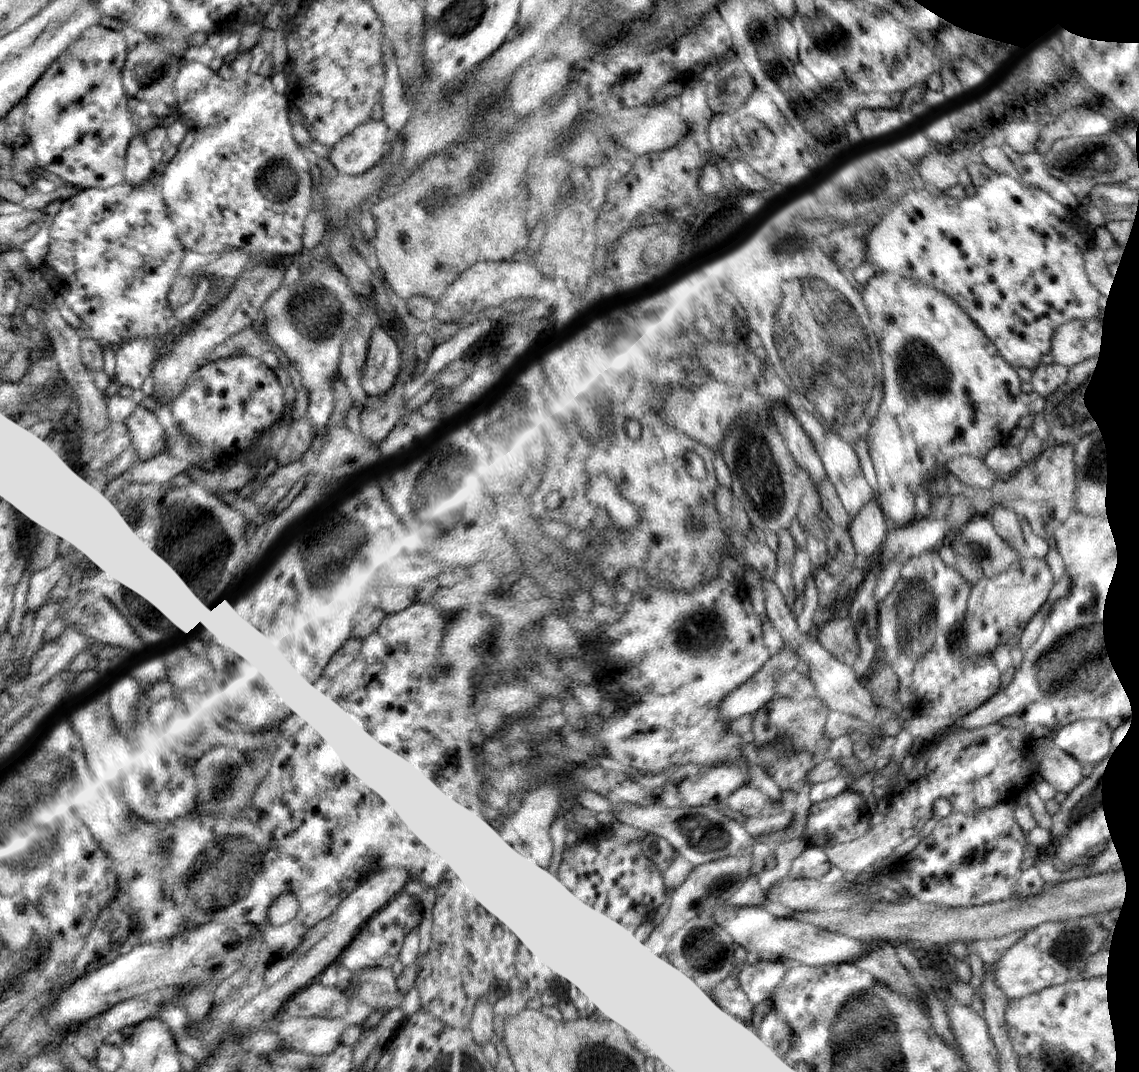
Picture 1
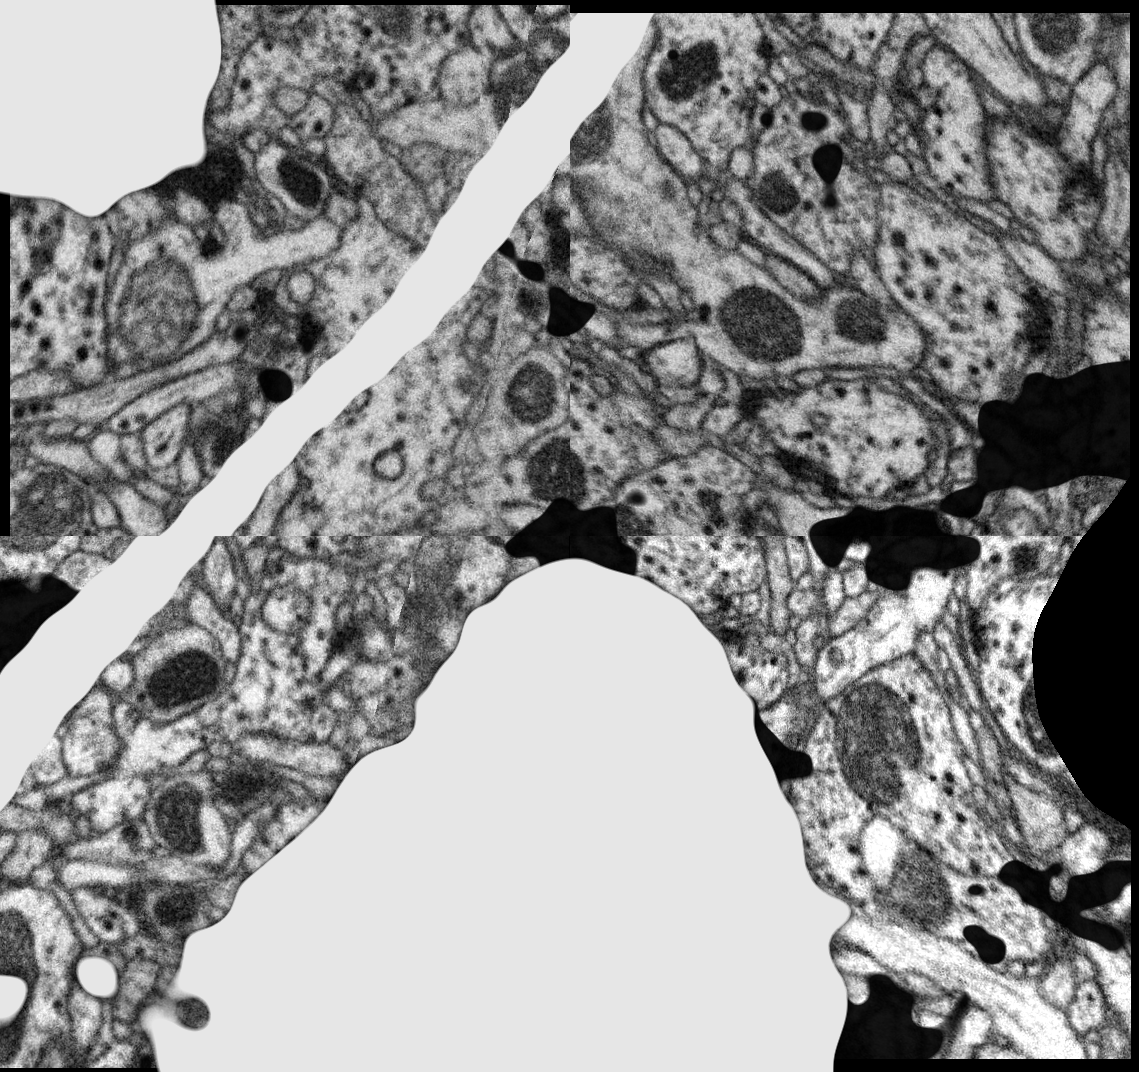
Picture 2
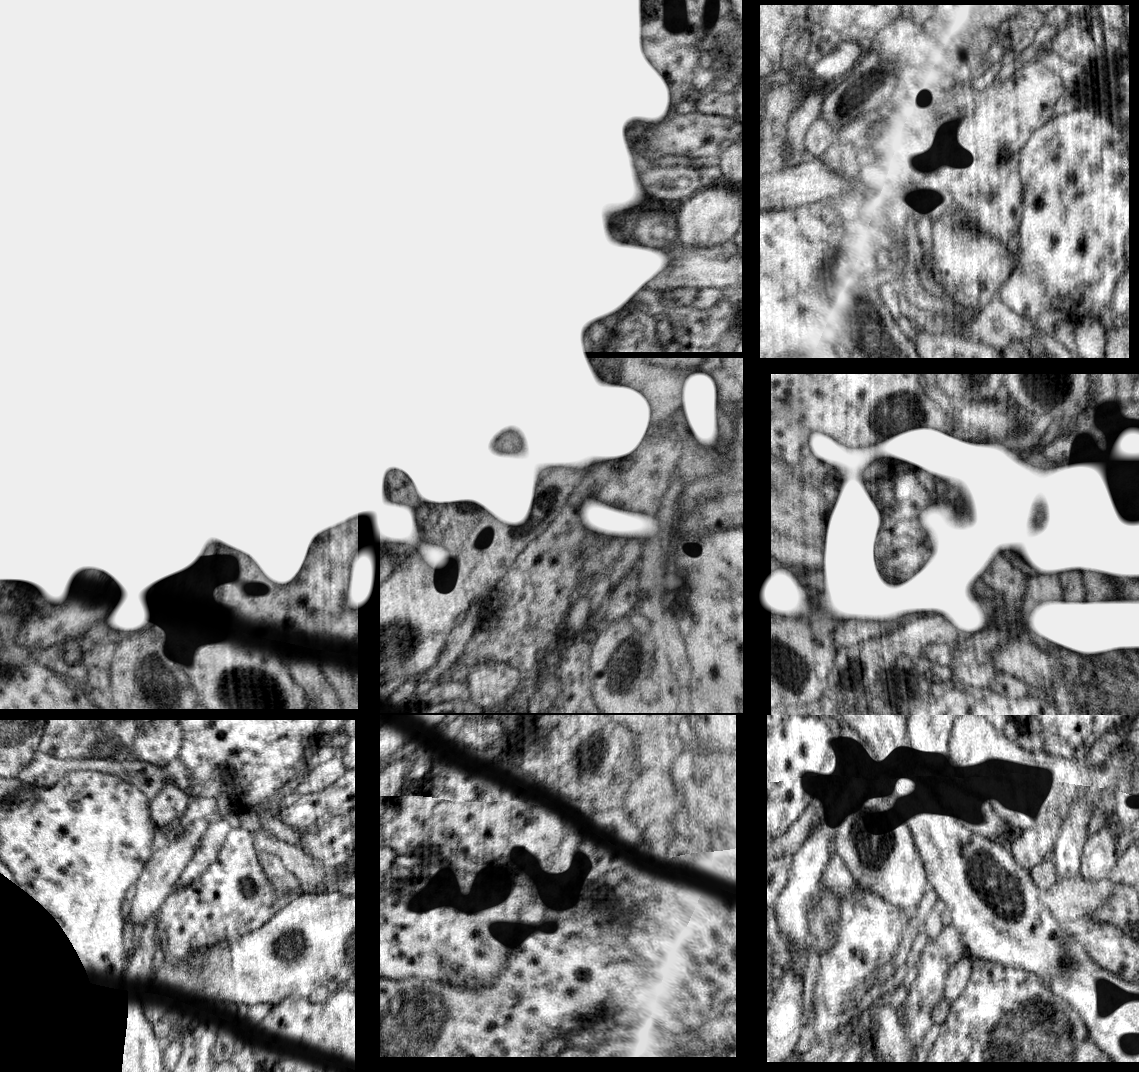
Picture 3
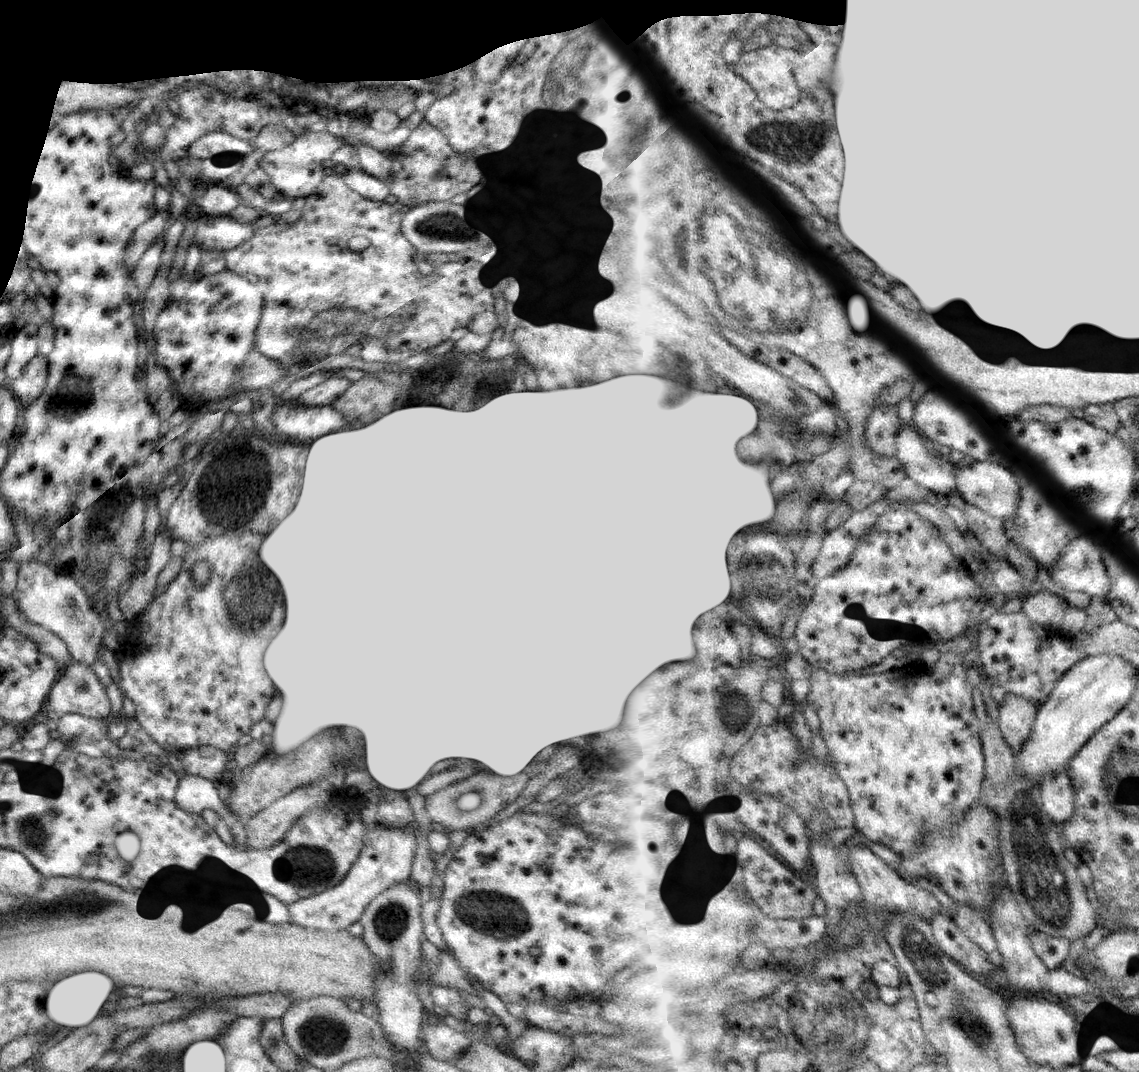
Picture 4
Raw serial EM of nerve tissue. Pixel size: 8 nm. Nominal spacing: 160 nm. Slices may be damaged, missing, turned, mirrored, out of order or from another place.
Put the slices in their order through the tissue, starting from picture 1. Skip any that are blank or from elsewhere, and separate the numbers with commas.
1, 2, 3, 4

